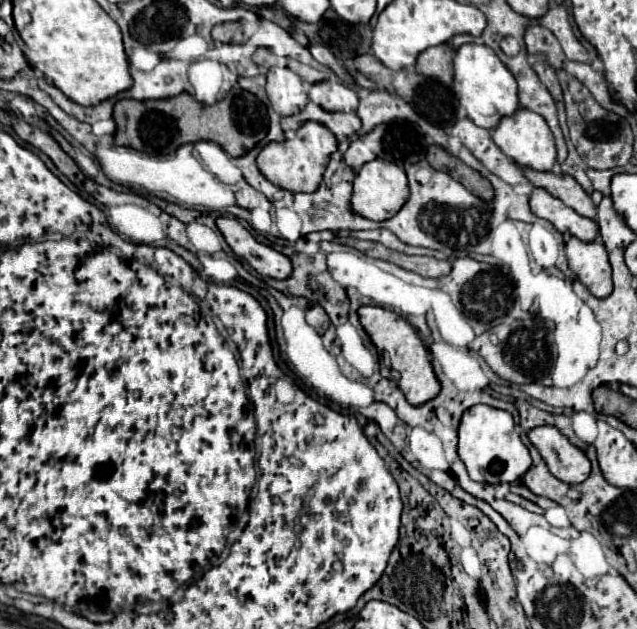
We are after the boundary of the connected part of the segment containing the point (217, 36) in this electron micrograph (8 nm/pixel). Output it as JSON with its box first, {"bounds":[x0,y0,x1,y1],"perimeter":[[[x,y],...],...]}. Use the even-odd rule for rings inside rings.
{"bounds":[212,23,244,43],"perimeter":[[[222,23],[212,29],[212,39],[220,43],[242,43],[244,31],[240,23]]]}

